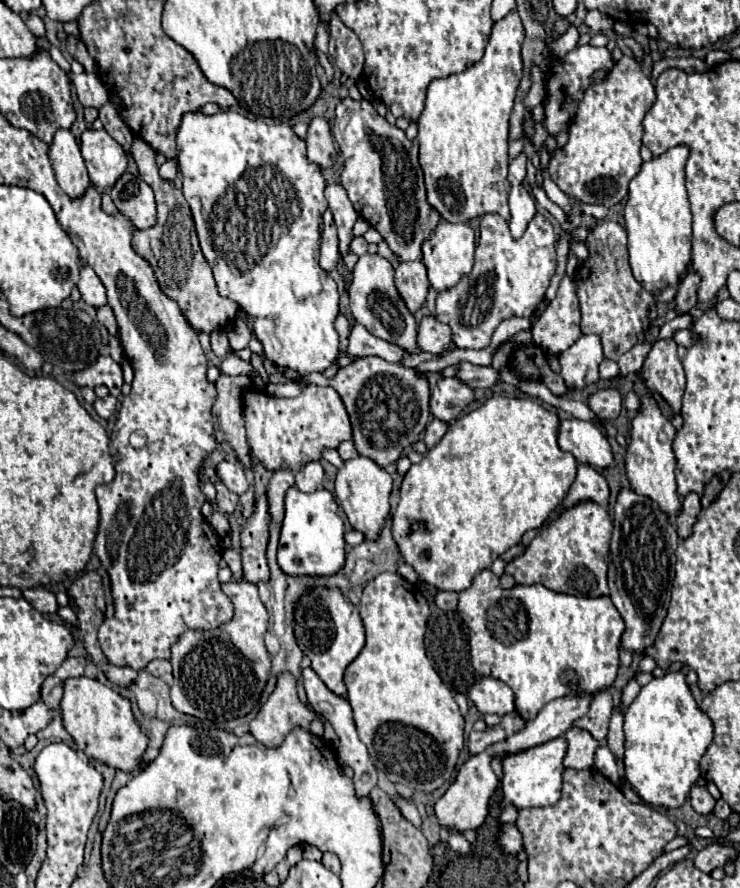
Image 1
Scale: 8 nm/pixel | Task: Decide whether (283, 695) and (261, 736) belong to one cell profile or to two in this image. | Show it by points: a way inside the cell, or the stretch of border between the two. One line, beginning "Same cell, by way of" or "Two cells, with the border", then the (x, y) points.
Same cell, by way of (267, 717)

